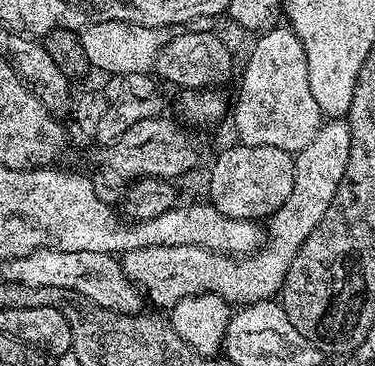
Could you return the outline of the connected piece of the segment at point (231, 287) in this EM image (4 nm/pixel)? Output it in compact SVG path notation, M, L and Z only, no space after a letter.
M346 119L323 120L316 139L294 157L292 195L271 217L268 232L260 249L249 255L231 257L225 253L213 253L195 245L153 245L121 254L122 270L129 281L136 282L139 289L154 305L169 307L180 299L215 293L226 301L241 307L257 301L277 298L288 275L288 267L300 251L300 247L312 235L316 223L324 219L340 179L348 167L348 151L352 151L352 131Z

